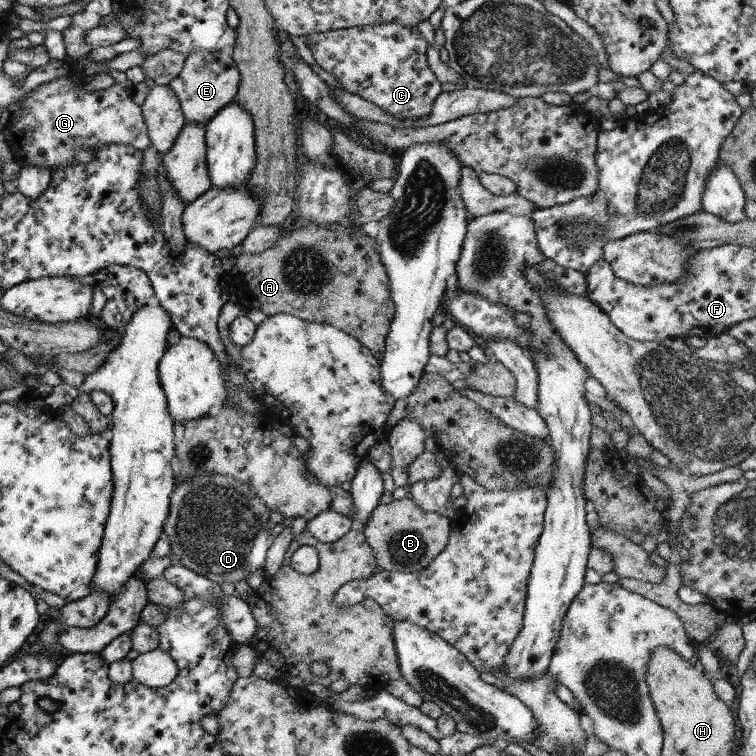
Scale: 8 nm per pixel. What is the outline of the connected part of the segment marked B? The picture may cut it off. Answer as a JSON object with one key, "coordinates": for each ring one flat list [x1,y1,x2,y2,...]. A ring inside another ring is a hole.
{"coordinates":[[407,495,402,499,392,500,388,504,377,505,361,531,379,568,385,572,404,570,408,573,414,573,423,570,445,548,450,527,447,517,423,512]]}

